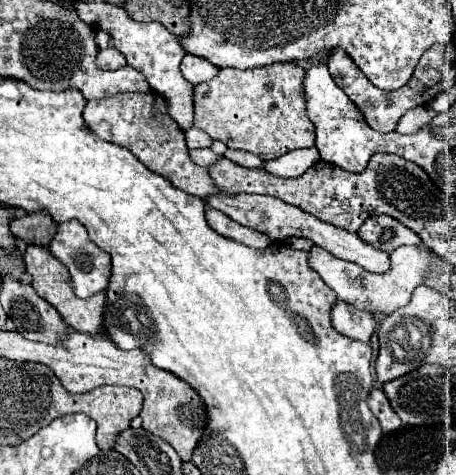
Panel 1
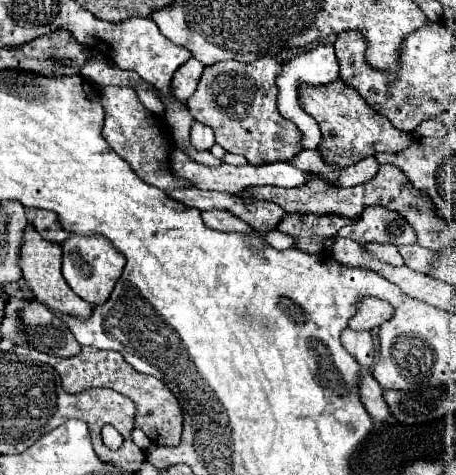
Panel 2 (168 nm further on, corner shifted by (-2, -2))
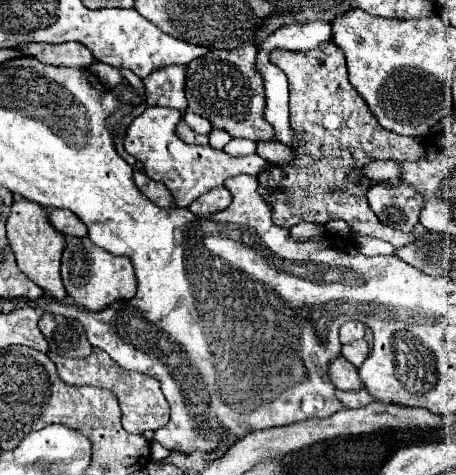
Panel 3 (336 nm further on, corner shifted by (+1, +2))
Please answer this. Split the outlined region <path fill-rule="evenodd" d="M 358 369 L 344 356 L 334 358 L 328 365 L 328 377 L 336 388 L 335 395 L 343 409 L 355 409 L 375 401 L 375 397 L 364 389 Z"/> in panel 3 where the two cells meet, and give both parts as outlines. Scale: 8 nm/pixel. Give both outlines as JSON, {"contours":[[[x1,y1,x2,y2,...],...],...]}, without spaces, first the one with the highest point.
{"contours":[[[341,355,328,365,328,377,334,387,342,391,364,388,358,372,358,369]],[[364,388,351,391,342,391,336,389,335,395,340,399,343,405,343,409,355,409,361,406,370,404,370,402,375,401,375,397,370,396,370,393]]]}

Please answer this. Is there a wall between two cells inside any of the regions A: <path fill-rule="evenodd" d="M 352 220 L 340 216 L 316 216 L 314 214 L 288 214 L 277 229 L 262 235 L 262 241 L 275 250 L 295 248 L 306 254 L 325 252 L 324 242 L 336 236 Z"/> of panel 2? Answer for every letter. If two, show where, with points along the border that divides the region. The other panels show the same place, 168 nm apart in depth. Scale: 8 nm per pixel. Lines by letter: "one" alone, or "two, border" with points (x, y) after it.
A: two, border (276, 229), (287, 233), (293, 239), (295, 247)

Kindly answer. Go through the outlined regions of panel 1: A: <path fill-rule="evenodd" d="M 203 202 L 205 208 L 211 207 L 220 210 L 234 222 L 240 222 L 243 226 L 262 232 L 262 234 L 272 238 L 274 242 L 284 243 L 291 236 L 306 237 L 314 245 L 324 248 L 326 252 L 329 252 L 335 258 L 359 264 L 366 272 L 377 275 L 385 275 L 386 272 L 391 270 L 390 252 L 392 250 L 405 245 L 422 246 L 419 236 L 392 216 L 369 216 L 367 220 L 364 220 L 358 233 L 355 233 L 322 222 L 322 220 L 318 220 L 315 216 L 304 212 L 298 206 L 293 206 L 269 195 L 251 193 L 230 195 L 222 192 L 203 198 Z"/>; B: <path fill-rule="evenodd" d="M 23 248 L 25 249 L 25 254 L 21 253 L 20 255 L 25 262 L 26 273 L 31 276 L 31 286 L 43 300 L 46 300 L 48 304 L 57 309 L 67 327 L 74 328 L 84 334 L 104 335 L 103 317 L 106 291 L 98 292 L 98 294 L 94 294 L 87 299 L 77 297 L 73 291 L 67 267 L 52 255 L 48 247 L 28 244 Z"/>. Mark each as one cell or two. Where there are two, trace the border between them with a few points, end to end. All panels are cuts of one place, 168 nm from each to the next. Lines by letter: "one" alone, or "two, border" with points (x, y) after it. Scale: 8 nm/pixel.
A: two, border (357, 235), (375, 247), (389, 253)
B: one

